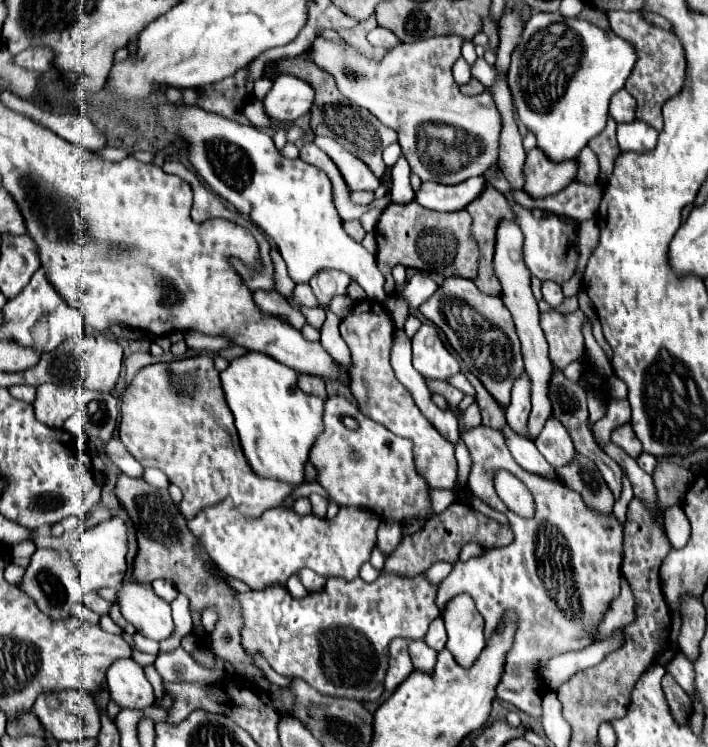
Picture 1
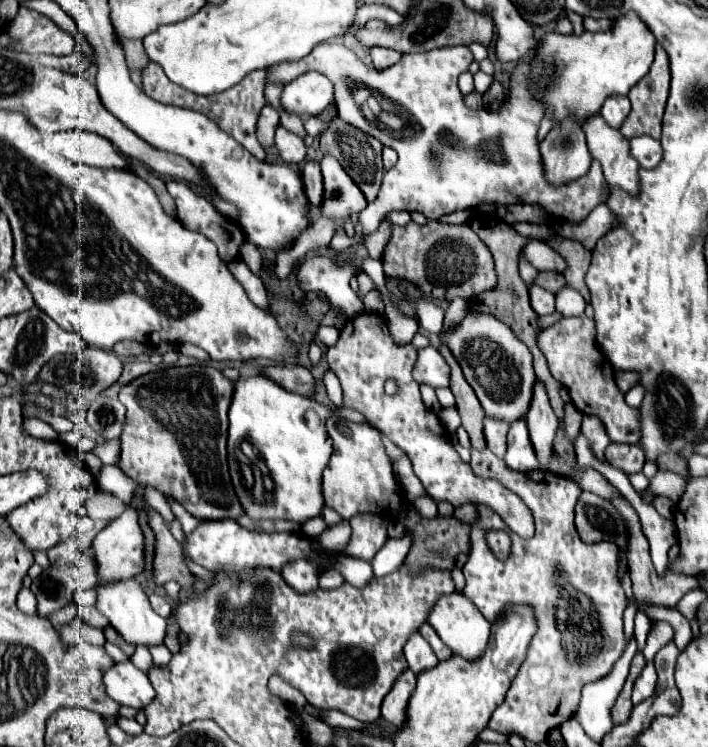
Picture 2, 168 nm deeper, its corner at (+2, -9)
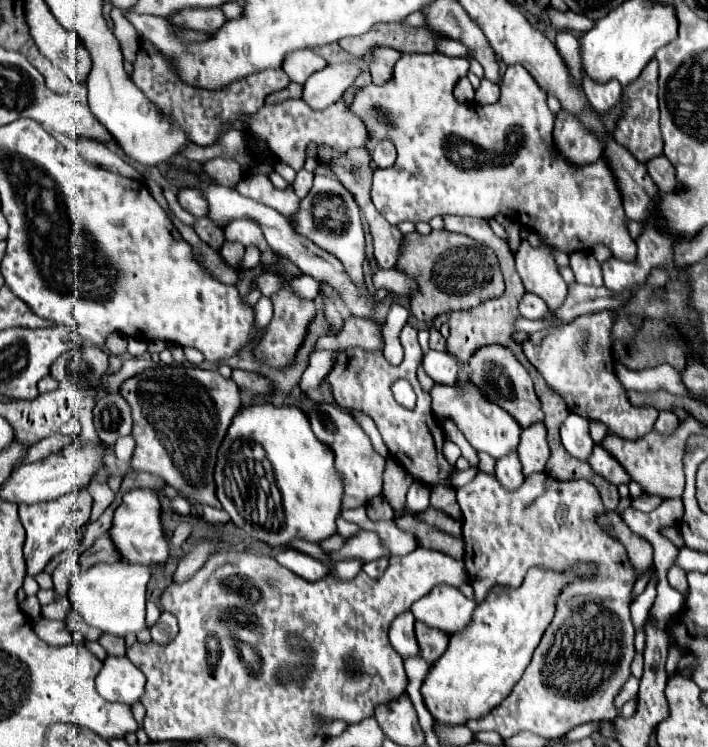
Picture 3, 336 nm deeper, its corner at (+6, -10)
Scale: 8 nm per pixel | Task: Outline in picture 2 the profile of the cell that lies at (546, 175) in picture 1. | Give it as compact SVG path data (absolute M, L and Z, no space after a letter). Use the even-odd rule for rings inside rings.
M566 123L566 127L554 127L540 143L540 153L544 159L546 177L556 185L576 181L578 177L586 175L592 163L584 131L582 127L574 127L574 123ZM558 135L570 135L570 151L562 151L562 147L558 147Z

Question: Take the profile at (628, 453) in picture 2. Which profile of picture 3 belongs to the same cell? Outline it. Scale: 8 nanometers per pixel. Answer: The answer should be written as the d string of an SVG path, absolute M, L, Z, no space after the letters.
M600 444L594 446L594 452L592 452L592 456L590 456L588 462L590 462L590 466L598 474L602 474L606 480L610 480L616 486L630 482L630 476L626 474L626 470L622 468L622 464L614 456L610 456L610 452L606 452Z

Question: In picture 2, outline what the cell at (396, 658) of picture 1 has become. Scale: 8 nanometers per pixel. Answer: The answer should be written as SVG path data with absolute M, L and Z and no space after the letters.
M408 669L392 687L392 691L386 695L382 703L382 717L392 723L396 729L400 729L406 721L406 707L410 701L410 695L416 687L416 675Z

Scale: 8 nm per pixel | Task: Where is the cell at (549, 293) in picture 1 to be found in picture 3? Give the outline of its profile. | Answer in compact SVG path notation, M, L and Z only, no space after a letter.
M524 294L524 298L520 300L520 316L528 318L528 320L542 320L542 316L548 314L548 306L540 296L534 294Z

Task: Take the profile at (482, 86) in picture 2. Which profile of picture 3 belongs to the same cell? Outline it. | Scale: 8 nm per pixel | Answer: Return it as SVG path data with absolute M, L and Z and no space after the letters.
M482 78L480 88L476 90L476 98L474 100L478 104L494 104L498 100L498 96L500 96L498 84L492 84L488 78Z

